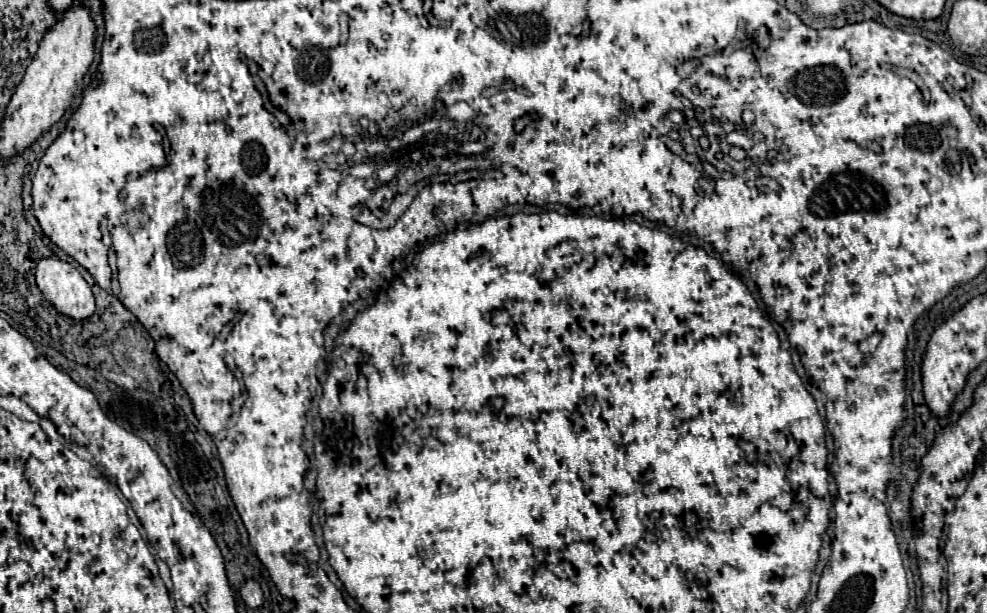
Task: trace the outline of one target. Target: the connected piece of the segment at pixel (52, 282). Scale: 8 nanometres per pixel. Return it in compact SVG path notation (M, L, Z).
M56 257L38 261L36 283L44 299L62 315L88 319L94 313L92 289L70 263Z

